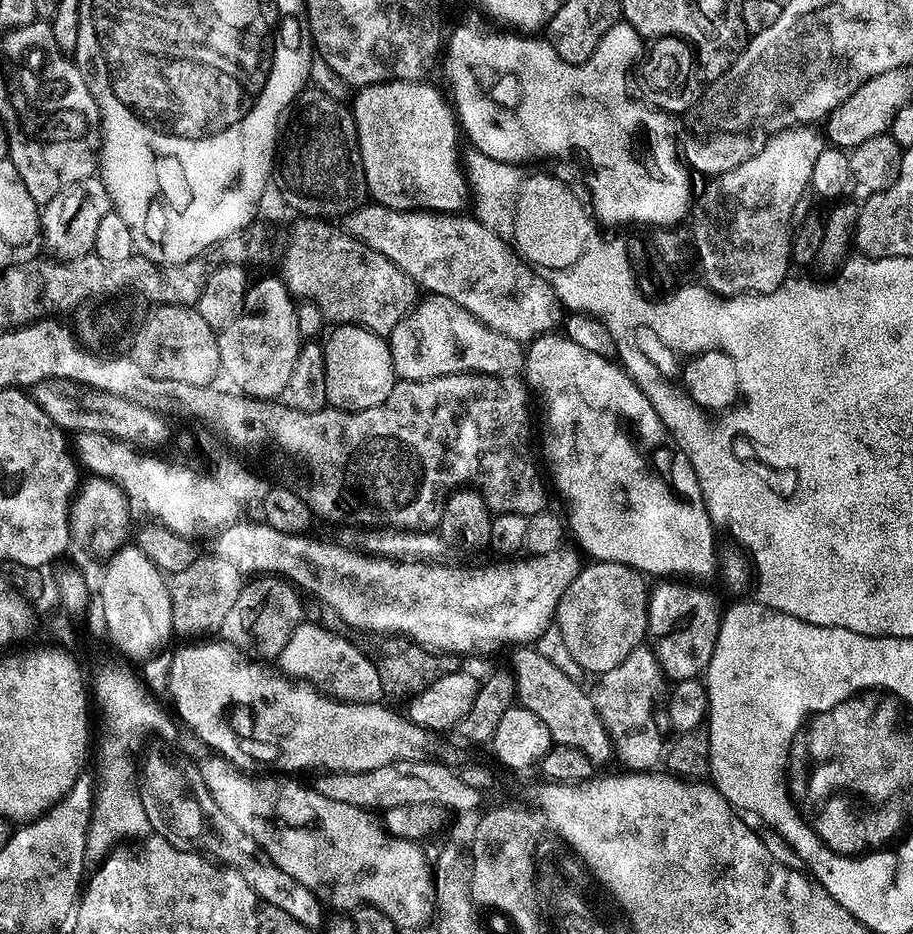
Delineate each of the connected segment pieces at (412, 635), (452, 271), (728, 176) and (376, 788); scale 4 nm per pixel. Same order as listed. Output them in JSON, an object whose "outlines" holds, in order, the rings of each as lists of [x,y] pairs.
{"outlines":[[[[237,522],[220,529],[215,533],[213,540],[216,541],[210,548],[211,555],[223,558],[229,566],[235,566],[241,576],[257,578],[275,574],[291,582],[297,589],[317,596],[319,603],[335,610],[338,618],[342,618],[349,629],[365,634],[376,632],[407,636],[413,644],[421,644],[430,652],[451,654],[457,658],[463,658],[472,651],[496,652],[499,648],[531,645],[547,628],[553,627],[558,602],[582,567],[581,553],[572,546],[565,546],[554,554],[524,558],[521,564],[513,566],[512,572],[504,573],[500,568],[470,570],[451,568],[445,562],[386,560],[382,556],[369,556],[351,547],[319,544],[316,540],[308,540],[309,537],[304,534],[282,534],[282,530],[274,530],[274,526],[263,522],[244,523]]],[[[368,202],[363,208],[343,217],[342,228],[358,242],[370,246],[370,250],[390,258],[390,262],[401,268],[417,286],[423,291],[425,288],[425,293],[450,298],[450,302],[462,306],[467,312],[474,314],[474,318],[510,338],[531,342],[538,336],[555,333],[559,329],[556,327],[559,324],[561,327],[566,316],[556,291],[545,282],[537,269],[522,262],[520,253],[499,231],[488,227],[479,219],[470,220],[463,216],[437,214],[431,210],[387,208],[384,204]]],[[[801,126],[779,132],[754,158],[713,179],[701,196],[699,193],[690,220],[690,244],[695,259],[700,259],[703,283],[717,296],[765,296],[789,279],[794,206],[805,199],[814,161],[826,146],[825,137],[816,130]]],[[[395,760],[392,764],[382,766],[378,770],[370,770],[369,772],[352,772],[352,773],[329,773],[317,775],[314,781],[316,791],[322,793],[326,798],[330,798],[334,802],[346,802],[355,808],[365,810],[385,810],[398,806],[416,806],[419,803],[434,804],[451,810],[457,808],[460,812],[472,812],[479,806],[482,800],[482,793],[473,790],[471,786],[466,786],[466,782],[462,782],[459,771],[454,767],[446,768],[442,764],[430,764],[423,760]]]]}

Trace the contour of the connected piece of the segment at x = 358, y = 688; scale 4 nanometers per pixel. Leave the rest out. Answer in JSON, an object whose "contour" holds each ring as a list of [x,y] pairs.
{"contour":[[[319,622],[311,623],[301,623],[286,643],[285,648],[281,650],[278,657],[279,671],[297,682],[307,682],[321,692],[337,700],[347,700],[350,704],[371,704],[379,701],[382,696],[380,679],[371,655],[363,647],[353,644],[347,635],[337,634],[328,628],[323,628]]]}

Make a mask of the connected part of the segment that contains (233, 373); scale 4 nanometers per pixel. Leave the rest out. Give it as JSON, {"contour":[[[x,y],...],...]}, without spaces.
{"contour":[[[275,275],[268,276],[249,287],[244,299],[244,311],[230,326],[219,329],[220,366],[223,375],[232,379],[233,389],[239,390],[244,396],[265,402],[275,401],[283,397],[288,391],[290,374],[294,371],[294,362],[298,362],[298,354],[302,337],[298,330],[298,304],[291,292],[288,291],[283,280]]]}

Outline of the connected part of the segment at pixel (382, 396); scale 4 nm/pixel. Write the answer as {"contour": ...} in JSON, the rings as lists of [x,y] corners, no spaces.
{"contour":[[[341,324],[331,330],[332,333],[327,333],[328,340],[323,341],[329,405],[344,412],[361,412],[384,404],[398,379],[387,339],[381,333],[359,328],[357,324]]]}

